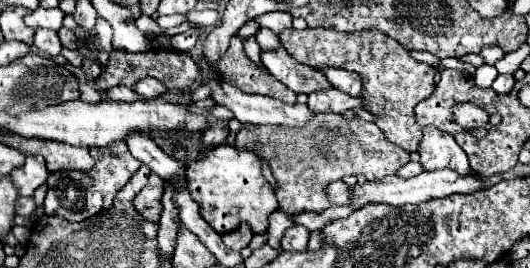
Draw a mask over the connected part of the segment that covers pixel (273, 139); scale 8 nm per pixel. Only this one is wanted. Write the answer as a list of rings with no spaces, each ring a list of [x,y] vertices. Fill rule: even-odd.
[[[316,113],[312,122],[304,128],[290,128],[290,126],[246,126],[242,128],[238,134],[236,134],[236,148],[240,150],[252,150],[256,154],[262,154],[264,160],[270,164],[272,168],[272,174],[274,178],[278,180],[278,190],[276,190],[276,198],[278,198],[278,206],[282,212],[286,214],[300,214],[300,212],[322,212],[326,210],[330,204],[328,204],[328,198],[324,194],[324,186],[332,180],[340,180],[348,174],[362,174],[366,176],[366,180],[382,180],[384,176],[390,176],[394,174],[400,166],[404,166],[408,160],[410,160],[410,154],[398,146],[394,146],[392,142],[388,142],[384,138],[384,134],[376,128],[374,122],[366,122],[366,120],[360,120],[360,118],[354,118],[354,120],[344,120],[341,114],[338,113]],[[320,127],[327,127],[332,132],[340,132],[340,136],[333,137],[332,140],[326,146],[329,149],[327,156],[322,156],[317,152],[316,144],[314,141],[314,133]]]

